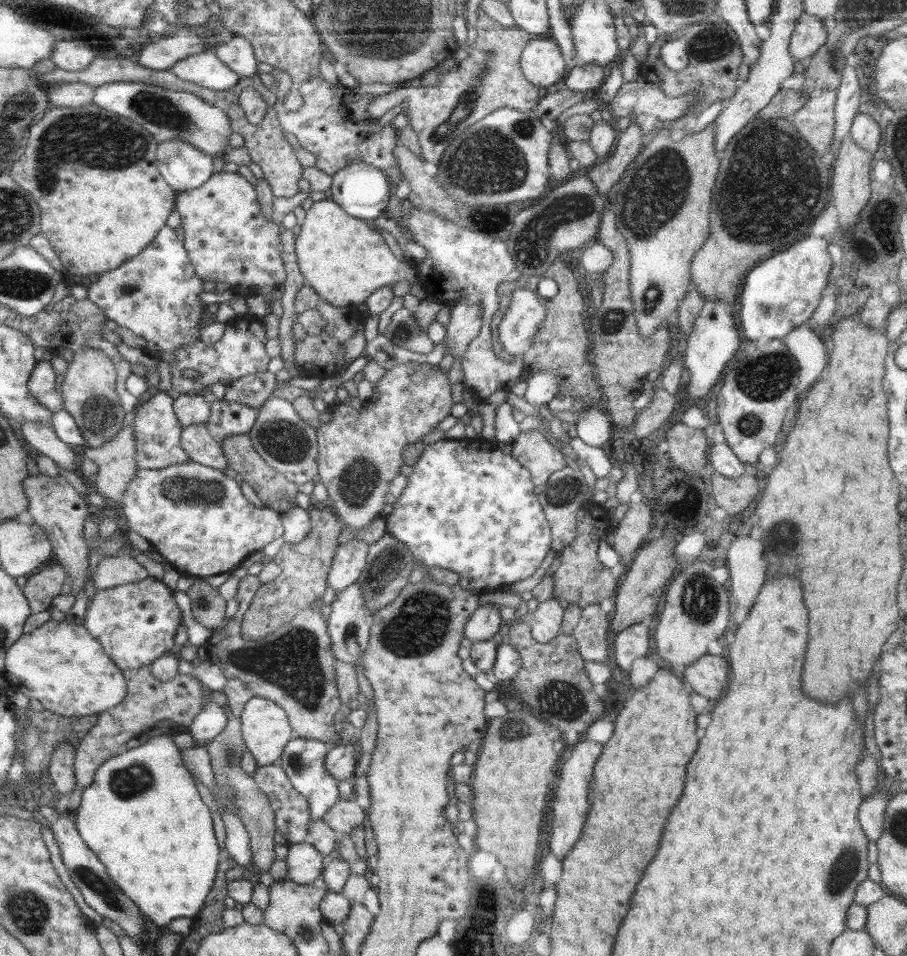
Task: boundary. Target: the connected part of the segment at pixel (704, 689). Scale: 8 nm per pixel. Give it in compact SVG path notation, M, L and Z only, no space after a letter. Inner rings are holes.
M706 653L683 668L683 678L698 694L709 699L720 698L729 683L728 663L723 656Z

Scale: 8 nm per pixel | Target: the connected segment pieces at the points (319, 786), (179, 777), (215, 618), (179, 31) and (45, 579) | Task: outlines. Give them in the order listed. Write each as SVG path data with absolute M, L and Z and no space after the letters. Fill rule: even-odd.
M294 736L292 740L288 741L282 756L280 756L280 759L276 762L276 764L285 771L292 786L308 800L308 806L311 810L308 825L310 825L312 821L323 819L328 810L330 810L340 798L337 789L338 781L324 769L324 762L329 750L330 746L327 743Z
M162 735L154 736L154 738L146 741L146 744L136 746L132 750L127 750L118 756L106 760L96 770L92 784L88 785L82 791L80 795L80 807L72 816L82 840L102 861L102 864L106 867L106 871L108 871L108 875L110 875L110 879L114 881L114 885L139 906L145 918L148 918L148 920L151 920L161 928L170 924L176 918L193 918L202 910L206 897L210 894L216 880L218 864L220 864L223 858L216 837L214 836L211 812L208 806L202 801L191 774L185 769L180 752L181 750L175 746L172 737Z
M198 578L186 593L191 600L193 617L202 626L211 630L222 626L226 614L226 600L219 595L218 588Z
M174 26L171 33L145 45L136 62L148 69L170 71L176 62L202 52L203 48L202 37L186 26Z
M60 563L27 576L26 584L22 590L31 611L36 613L49 610L54 597L62 594L62 586L67 580L65 568Z

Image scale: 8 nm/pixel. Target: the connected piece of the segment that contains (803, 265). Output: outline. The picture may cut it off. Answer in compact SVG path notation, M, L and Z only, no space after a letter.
M808 236L796 246L758 263L742 280L744 288L739 313L746 337L752 341L756 338L781 340L790 330L808 322L828 286L831 270L828 244L824 238L816 236Z

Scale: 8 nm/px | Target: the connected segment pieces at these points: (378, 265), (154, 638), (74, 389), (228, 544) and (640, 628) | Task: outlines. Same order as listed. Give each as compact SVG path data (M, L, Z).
M330 199L314 201L311 208L306 211L304 223L300 226L301 231L295 238L295 253L300 273L305 283L334 307L363 308L366 300L382 287L392 287L403 280L412 285L420 283L416 269L406 259L396 258L384 237L378 231L374 231L367 220L350 216L339 204Z
M148 576L96 593L87 604L83 625L122 671L151 665L157 658L175 650L174 637L182 622L173 590L161 580Z
M85 347L73 357L74 360L69 364L61 385L63 409L72 415L86 445L98 448L112 440L124 424L125 412L116 393L116 369L108 356L92 347Z
M190 460L183 462L182 464L173 464L166 468L139 468L123 494L120 510L123 512L124 516L126 516L126 520L128 520L129 531L133 530L149 541L154 550L158 552L158 554L161 554L164 560L178 573L193 575L200 578L234 571L251 552L262 551L268 544L272 543L272 541L283 536L283 526L279 512L268 507L257 508L242 495L240 485L238 485L234 479L228 477L221 470L216 470L215 468L210 468L210 466L204 466L203 464L198 464L197 462Z
M636 623L616 635L614 640L614 654L616 664L622 670L631 670L632 663L637 658L646 656L648 652L648 630L642 623Z

